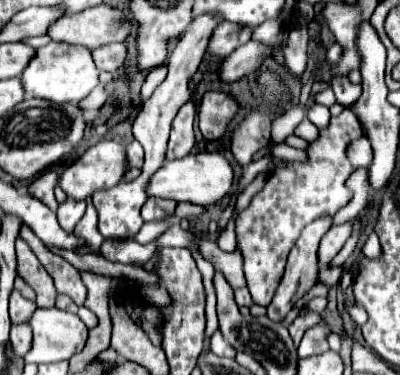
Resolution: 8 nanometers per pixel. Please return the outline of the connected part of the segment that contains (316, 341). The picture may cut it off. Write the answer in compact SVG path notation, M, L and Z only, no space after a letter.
M323 322L319 326L307 330L301 344L299 344L299 358L307 358L307 356L313 356L313 354L325 352L329 348L327 340L325 340L327 332L329 332L329 328Z

